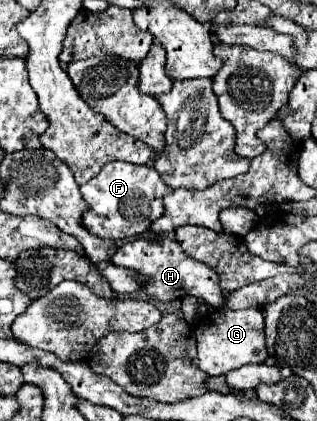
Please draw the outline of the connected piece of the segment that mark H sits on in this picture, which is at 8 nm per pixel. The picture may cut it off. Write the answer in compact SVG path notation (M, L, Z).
M165 237L165 239L129 241L123 247L119 247L119 251L113 255L113 263L119 267L135 269L141 275L149 277L145 291L157 301L175 301L175 299L183 299L185 295L193 295L213 307L223 305L225 297L219 289L219 275L211 267L207 267L205 263L191 259L175 239Z

